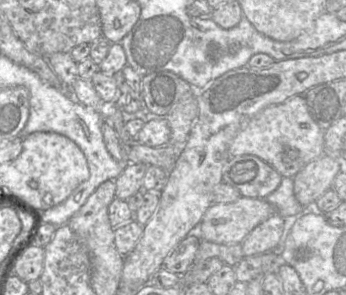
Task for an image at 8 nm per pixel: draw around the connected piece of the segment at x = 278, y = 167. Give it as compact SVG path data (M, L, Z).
M304 95L271 105L243 125L229 147L230 157L255 155L282 177L294 177L305 165L325 153L324 130L312 118Z

